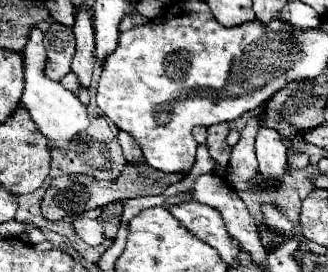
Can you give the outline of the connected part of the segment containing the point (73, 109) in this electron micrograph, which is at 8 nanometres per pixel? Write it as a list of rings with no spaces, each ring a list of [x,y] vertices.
[[[34,28],[30,32],[28,44],[24,48],[24,72],[26,72],[26,86],[22,94],[22,106],[28,110],[30,118],[38,126],[38,130],[48,140],[50,148],[58,148],[62,152],[68,150],[68,144],[76,138],[76,134],[84,132],[90,124],[86,106],[74,96],[74,92],[60,86],[60,82],[52,82],[50,78],[44,78],[44,62],[46,62],[46,50],[42,44],[44,34]]]

